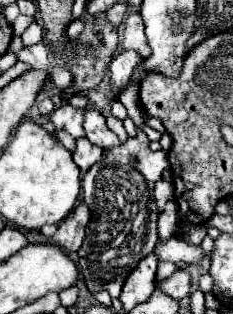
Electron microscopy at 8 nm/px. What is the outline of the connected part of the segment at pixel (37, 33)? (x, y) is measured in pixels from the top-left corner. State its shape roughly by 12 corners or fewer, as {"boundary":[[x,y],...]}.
{"boundary":[[33,22],[21,35],[24,46],[42,42],[43,27]]}

